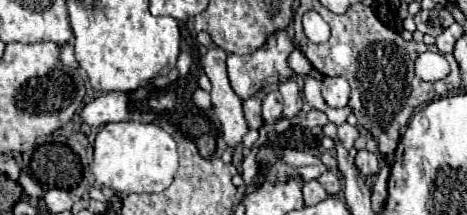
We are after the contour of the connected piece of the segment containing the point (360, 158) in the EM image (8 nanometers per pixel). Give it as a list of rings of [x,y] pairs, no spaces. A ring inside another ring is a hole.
[[[359,150],[355,156],[355,164],[363,176],[375,176],[379,172],[379,158],[373,152]]]

